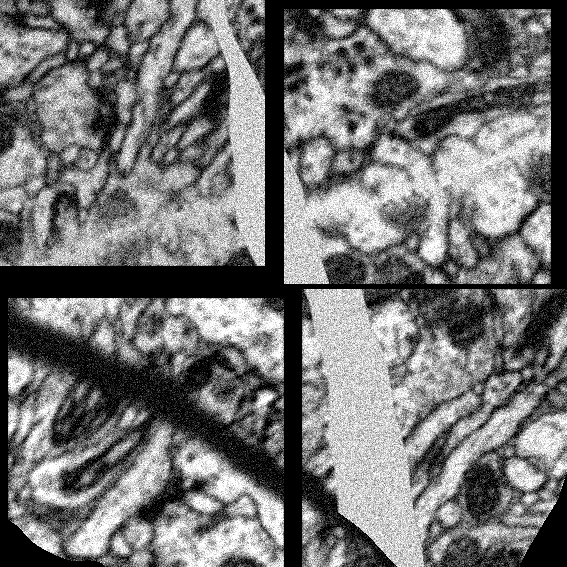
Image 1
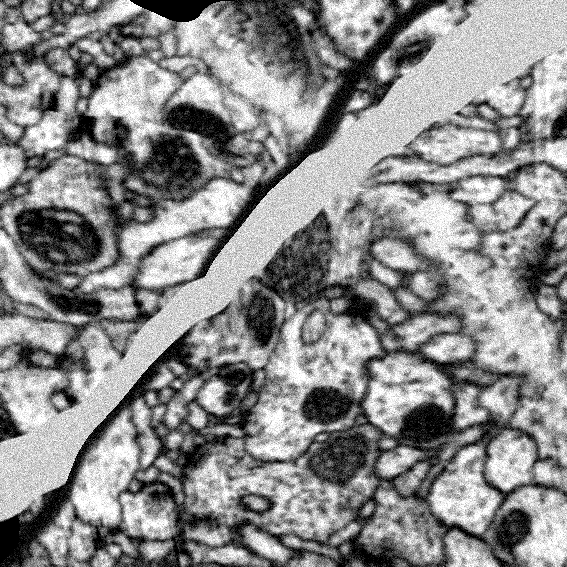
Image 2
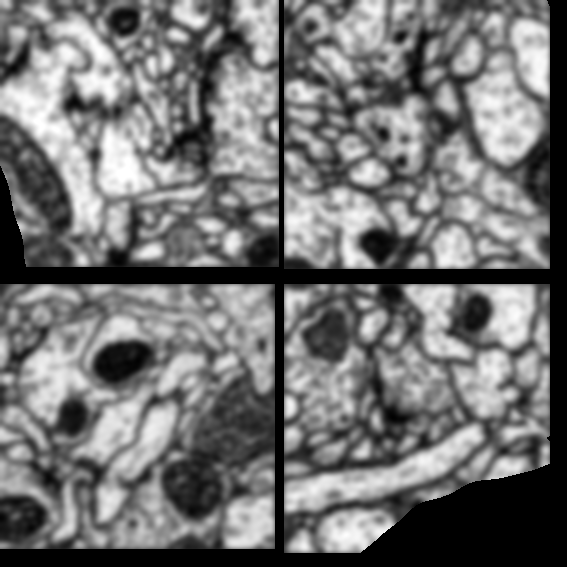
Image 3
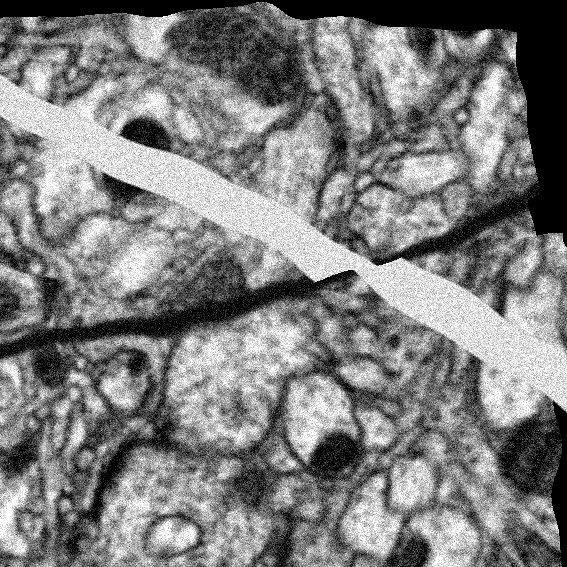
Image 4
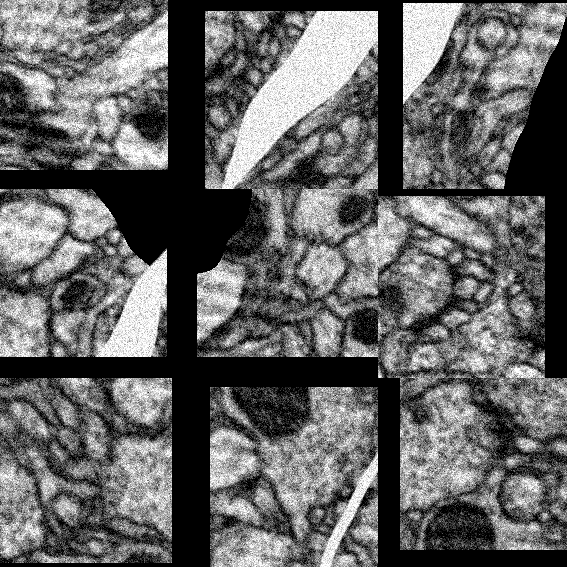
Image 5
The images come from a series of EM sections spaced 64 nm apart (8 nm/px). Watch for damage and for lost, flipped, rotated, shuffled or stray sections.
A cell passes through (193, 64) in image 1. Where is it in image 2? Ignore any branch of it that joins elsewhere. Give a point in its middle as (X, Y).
(441, 214)

